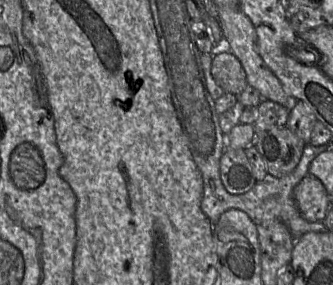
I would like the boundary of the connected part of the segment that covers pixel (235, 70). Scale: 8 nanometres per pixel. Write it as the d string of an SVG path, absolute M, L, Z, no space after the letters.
M230 51L213 55L211 73L225 92L240 95L247 86L247 77L238 58Z

